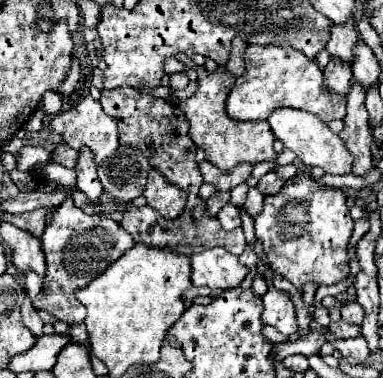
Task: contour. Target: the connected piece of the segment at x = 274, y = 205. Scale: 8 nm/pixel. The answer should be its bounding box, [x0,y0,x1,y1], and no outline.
[255,175,353,289]

